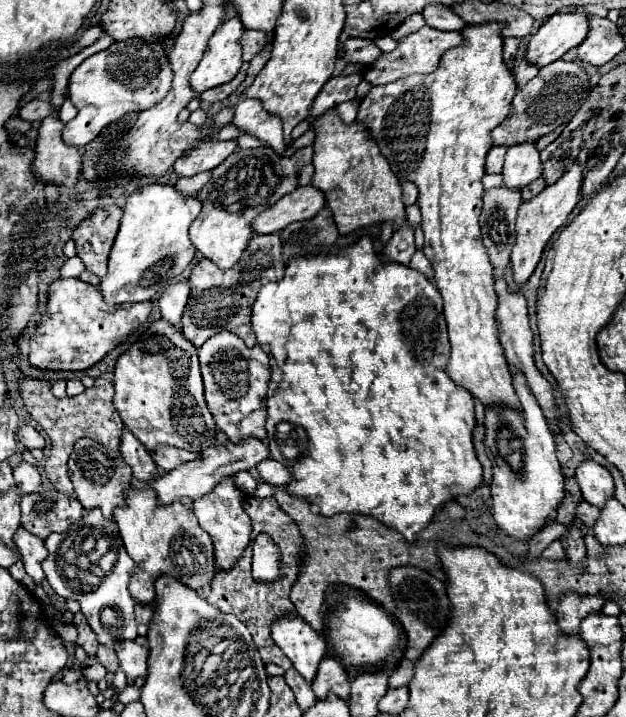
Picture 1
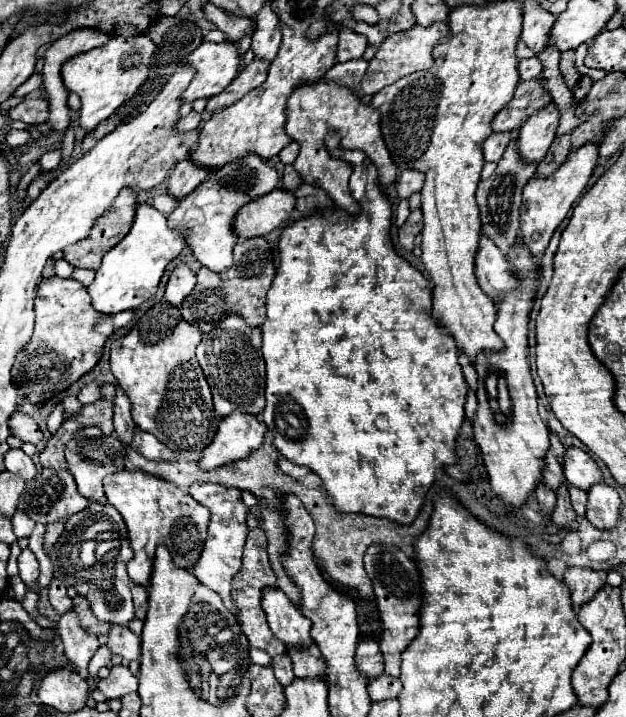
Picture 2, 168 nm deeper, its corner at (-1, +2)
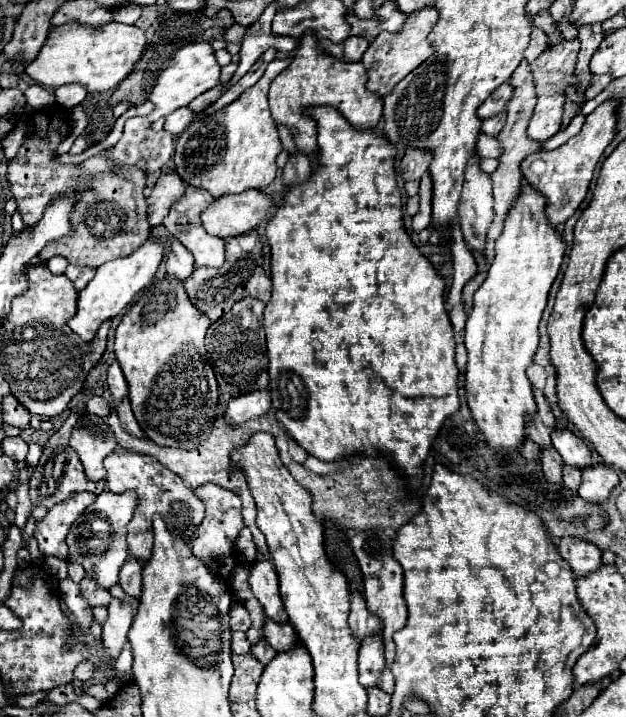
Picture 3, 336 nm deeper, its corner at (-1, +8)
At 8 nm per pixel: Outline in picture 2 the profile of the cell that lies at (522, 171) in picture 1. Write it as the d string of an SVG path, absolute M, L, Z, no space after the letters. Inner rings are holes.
M555 103L533 113L519 129L519 151L525 161L541 161L555 139L559 125L559 109Z

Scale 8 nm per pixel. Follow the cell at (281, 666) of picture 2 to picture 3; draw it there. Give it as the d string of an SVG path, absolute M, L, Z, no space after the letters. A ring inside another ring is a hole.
M257 643L257 645L253 645L251 653L253 653L263 665L265 665L265 663L271 663L271 661L275 659L275 655L277 655L277 651L273 651L273 647L269 647L269 643Z

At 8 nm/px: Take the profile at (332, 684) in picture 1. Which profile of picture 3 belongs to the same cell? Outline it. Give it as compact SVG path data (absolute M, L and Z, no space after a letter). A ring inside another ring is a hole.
M267 619L263 635L275 651L293 651L293 647L299 645L297 633L289 623L273 623L271 619Z

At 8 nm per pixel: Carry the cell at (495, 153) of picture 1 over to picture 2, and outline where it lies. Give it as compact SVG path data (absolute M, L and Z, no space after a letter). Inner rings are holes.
M491 133L485 143L483 143L483 153L485 153L485 161L493 161L497 163L501 159L501 153L505 151L505 147L509 145L509 133Z

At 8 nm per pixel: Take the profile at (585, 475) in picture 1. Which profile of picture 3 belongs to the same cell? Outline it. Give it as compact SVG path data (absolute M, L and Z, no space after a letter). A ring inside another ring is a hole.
M555 429L551 433L551 439L553 439L553 447L559 451L565 465L571 465L577 469L585 469L585 467L593 465L591 451L589 451L587 443L583 439L579 439L577 435L573 435L571 431Z

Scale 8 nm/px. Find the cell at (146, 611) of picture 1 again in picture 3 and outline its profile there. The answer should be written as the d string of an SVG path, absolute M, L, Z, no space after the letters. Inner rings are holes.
M129 557L121 567L119 585L131 597L141 597L141 571L143 571L143 563L133 557Z

